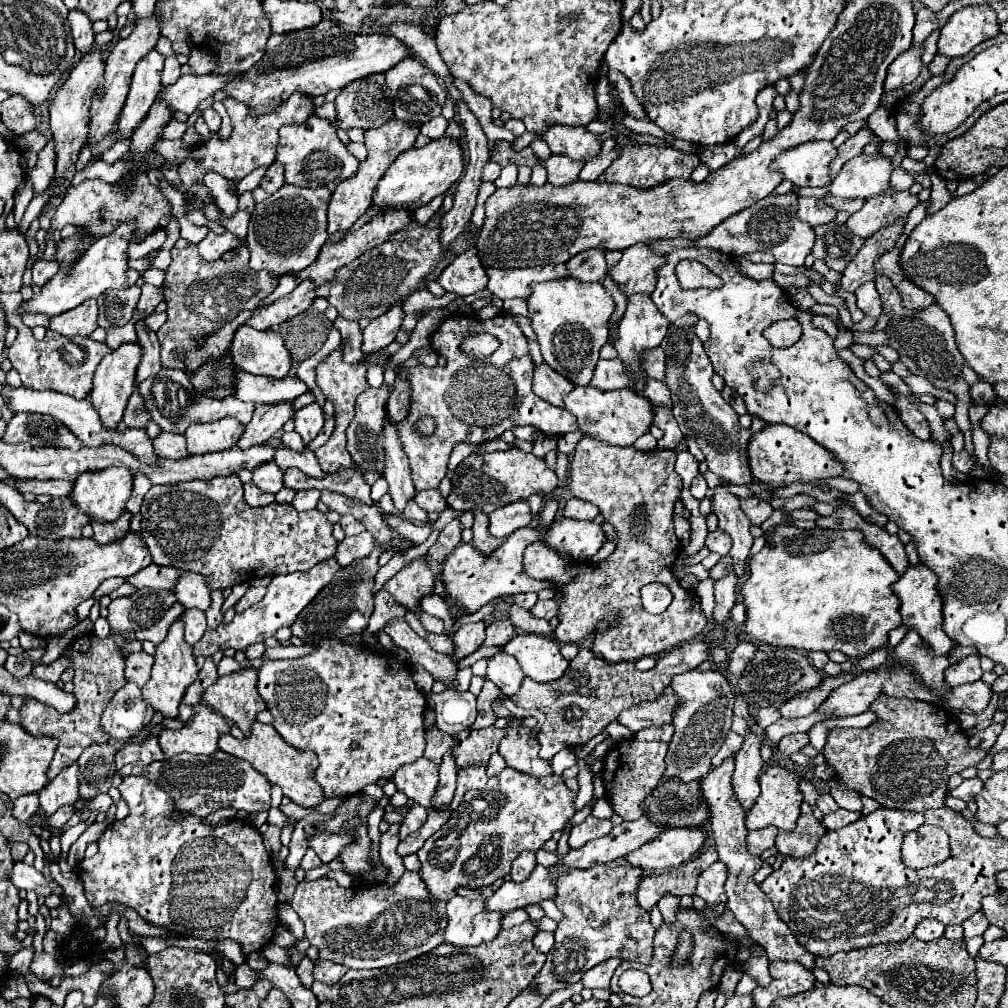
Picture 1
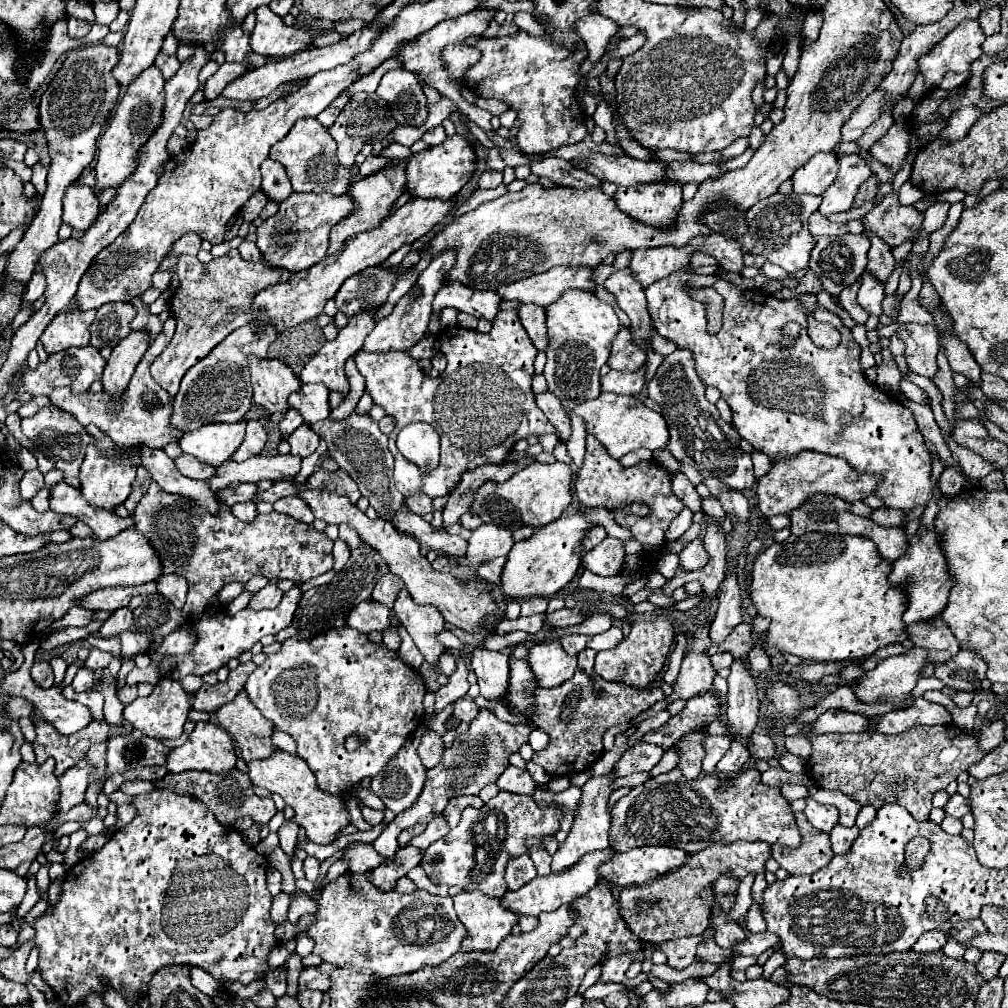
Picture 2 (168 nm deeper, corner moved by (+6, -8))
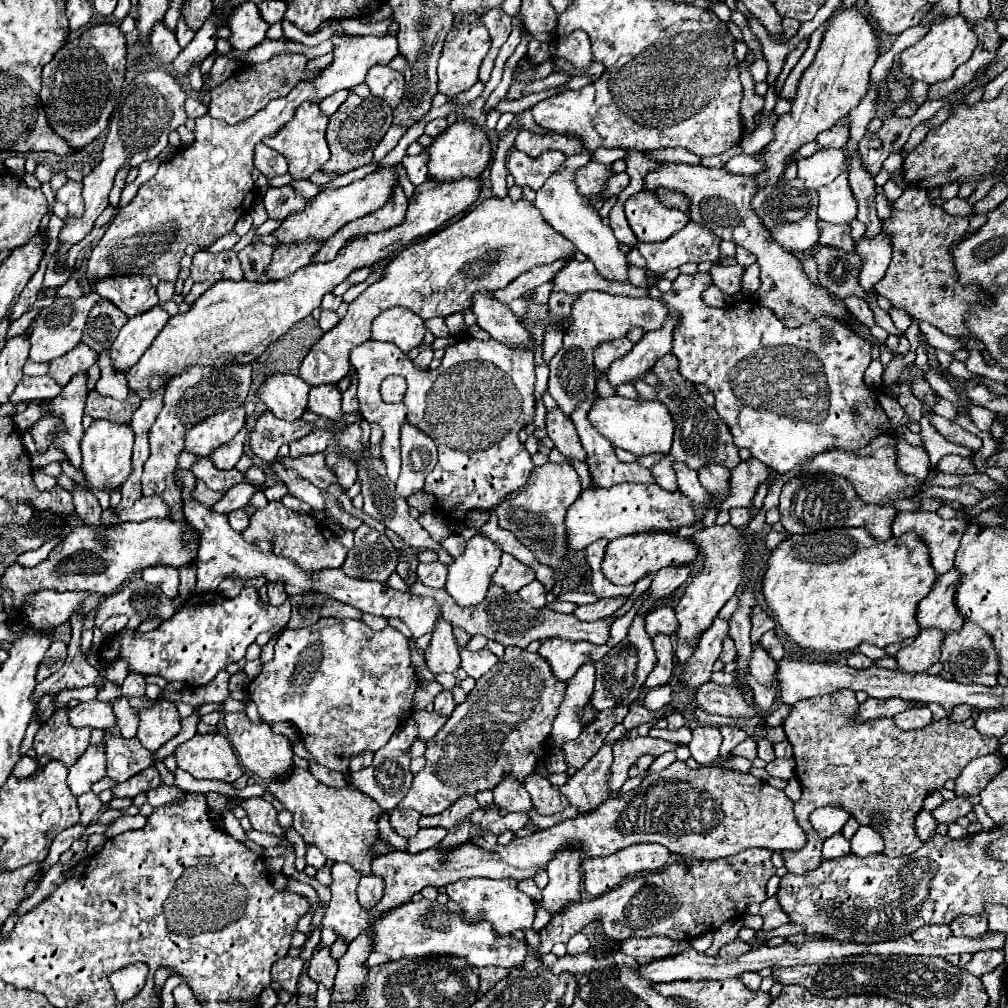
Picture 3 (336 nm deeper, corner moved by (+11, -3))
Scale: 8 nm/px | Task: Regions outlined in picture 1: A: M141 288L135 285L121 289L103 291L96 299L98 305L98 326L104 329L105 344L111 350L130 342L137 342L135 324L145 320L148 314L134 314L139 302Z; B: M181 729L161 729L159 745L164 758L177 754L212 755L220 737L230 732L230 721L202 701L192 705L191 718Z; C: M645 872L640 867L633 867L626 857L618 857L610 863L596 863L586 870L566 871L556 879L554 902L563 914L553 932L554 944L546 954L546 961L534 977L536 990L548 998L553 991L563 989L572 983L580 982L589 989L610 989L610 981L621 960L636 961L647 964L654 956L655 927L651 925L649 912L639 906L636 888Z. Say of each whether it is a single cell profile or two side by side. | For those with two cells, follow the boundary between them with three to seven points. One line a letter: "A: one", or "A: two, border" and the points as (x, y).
A: two, border (134, 314), (126, 323), (114, 324), (105, 330)
B: one
C: two, border (622, 959), (609, 957), (598, 962), (582, 975), (580, 981)

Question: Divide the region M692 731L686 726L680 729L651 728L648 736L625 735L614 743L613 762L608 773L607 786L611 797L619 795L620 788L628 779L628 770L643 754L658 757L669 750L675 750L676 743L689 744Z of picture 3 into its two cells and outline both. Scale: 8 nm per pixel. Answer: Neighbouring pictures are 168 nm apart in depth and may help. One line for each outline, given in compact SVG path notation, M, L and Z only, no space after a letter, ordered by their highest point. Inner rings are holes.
M682 726L680 729L659 729L659 728L651 728L649 731L649 735L652 738L659 738L666 740L667 742L674 742L679 744L689 744L692 739L692 731L690 728L686 726Z
M625 735L615 741L613 750L613 762L608 773L607 786L611 797L619 795L620 788L628 779L628 770L633 762L643 754L651 754L658 757L669 750L675 750L676 743L667 742L652 736Z

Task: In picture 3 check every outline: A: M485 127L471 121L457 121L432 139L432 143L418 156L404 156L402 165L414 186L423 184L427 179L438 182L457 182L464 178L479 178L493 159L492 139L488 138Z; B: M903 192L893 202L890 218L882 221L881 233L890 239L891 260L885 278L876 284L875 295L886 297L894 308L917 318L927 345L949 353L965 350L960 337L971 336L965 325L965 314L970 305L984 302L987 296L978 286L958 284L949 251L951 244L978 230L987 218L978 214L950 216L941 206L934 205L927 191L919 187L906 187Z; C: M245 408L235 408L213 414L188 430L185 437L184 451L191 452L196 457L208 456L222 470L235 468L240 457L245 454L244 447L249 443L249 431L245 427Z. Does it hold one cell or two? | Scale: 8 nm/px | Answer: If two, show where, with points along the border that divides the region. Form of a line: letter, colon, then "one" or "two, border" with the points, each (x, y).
A: two, border (423, 153), (427, 156), (426, 166), (429, 178)
B: two, border (920, 321), (928, 321), (944, 333), (959, 338)
C: two, border (244, 427), (228, 441), (220, 445), (210, 456)

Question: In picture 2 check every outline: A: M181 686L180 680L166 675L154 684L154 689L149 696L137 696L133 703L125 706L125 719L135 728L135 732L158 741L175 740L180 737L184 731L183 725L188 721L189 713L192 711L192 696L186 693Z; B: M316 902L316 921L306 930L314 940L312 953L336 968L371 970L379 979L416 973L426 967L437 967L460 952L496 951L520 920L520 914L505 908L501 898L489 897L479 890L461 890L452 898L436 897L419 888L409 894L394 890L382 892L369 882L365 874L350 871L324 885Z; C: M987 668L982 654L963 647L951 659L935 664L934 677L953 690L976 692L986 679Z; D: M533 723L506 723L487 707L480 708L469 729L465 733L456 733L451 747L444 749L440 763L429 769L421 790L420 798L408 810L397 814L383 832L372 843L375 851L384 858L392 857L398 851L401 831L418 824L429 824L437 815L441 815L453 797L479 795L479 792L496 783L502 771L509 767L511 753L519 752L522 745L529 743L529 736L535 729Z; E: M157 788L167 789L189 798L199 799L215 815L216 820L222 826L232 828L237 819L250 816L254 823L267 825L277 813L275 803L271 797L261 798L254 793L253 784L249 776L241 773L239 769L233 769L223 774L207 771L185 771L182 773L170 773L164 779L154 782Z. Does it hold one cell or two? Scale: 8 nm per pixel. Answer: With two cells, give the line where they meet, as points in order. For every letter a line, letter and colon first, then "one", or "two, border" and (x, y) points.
A: one
B: two, border (452, 898), (456, 917), (467, 932), (461, 944), (461, 948), (464, 951)
C: one
D: one
E: one

